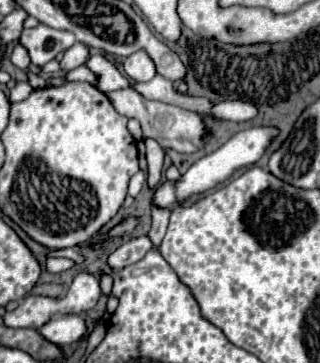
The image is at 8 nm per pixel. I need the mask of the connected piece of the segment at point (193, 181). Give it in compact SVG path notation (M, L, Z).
M252 126L252 128L246 128L246 130L238 132L238 134L234 134L218 150L214 150L212 154L206 154L198 162L194 162L176 182L164 180L152 192L152 204L158 206L158 208L172 208L174 204L180 204L180 202L188 200L190 196L196 196L196 194L202 194L206 190L212 190L214 186L218 186L224 180L228 180L236 170L246 168L246 166L254 166L262 158L262 154L266 152L266 148L270 146L270 142L276 136L278 136L278 128L274 128L274 126Z

